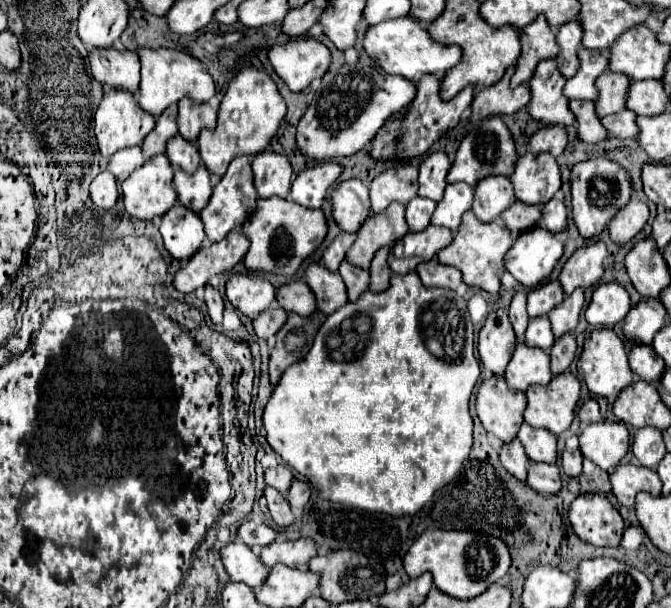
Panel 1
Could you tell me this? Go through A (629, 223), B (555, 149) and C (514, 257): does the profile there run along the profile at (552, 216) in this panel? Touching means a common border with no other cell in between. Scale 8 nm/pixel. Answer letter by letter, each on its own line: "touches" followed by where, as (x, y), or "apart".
A: apart
B: apart
C: touches (547, 229)

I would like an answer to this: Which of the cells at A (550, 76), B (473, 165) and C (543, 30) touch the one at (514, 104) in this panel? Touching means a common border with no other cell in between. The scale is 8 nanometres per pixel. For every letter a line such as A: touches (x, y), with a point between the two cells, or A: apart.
A: touches (530, 95)
B: touches (489, 116)
C: touches (510, 80)

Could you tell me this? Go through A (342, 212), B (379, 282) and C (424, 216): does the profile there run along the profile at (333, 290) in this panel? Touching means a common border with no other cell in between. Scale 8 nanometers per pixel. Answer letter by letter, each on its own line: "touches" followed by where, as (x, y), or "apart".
A: apart
B: apart
C: apart

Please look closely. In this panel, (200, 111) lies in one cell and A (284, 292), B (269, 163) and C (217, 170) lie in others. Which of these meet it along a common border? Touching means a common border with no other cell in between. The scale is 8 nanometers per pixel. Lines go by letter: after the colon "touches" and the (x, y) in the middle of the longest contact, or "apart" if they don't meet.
A: apart
B: apart
C: touches (208, 129)

